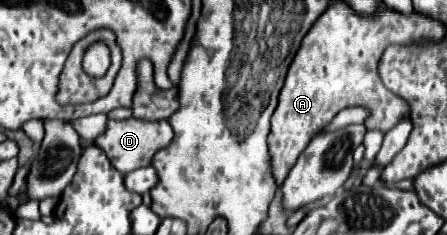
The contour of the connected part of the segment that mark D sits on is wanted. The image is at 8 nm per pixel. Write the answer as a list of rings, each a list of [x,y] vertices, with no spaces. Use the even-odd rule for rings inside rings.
[[[108,119],[108,131],[104,131],[104,135],[100,135],[100,139],[96,139],[96,145],[108,155],[110,163],[120,171],[120,173],[130,173],[134,169],[140,169],[144,165],[150,165],[152,155],[158,149],[168,147],[168,143],[172,141],[174,131],[170,127],[170,123],[164,119],[160,123],[146,123],[144,119],[124,119],[124,121],[114,121]]]

